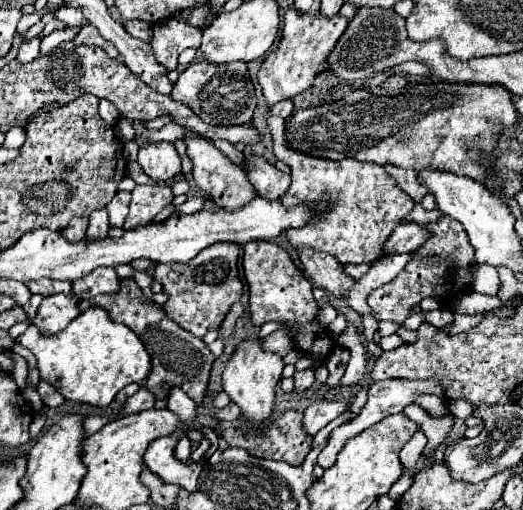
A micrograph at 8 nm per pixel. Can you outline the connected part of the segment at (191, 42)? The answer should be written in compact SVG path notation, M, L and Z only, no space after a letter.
M166 20L154 26L154 40L150 42L156 60L174 70L178 66L178 56L186 48L200 48L202 30L180 20Z

